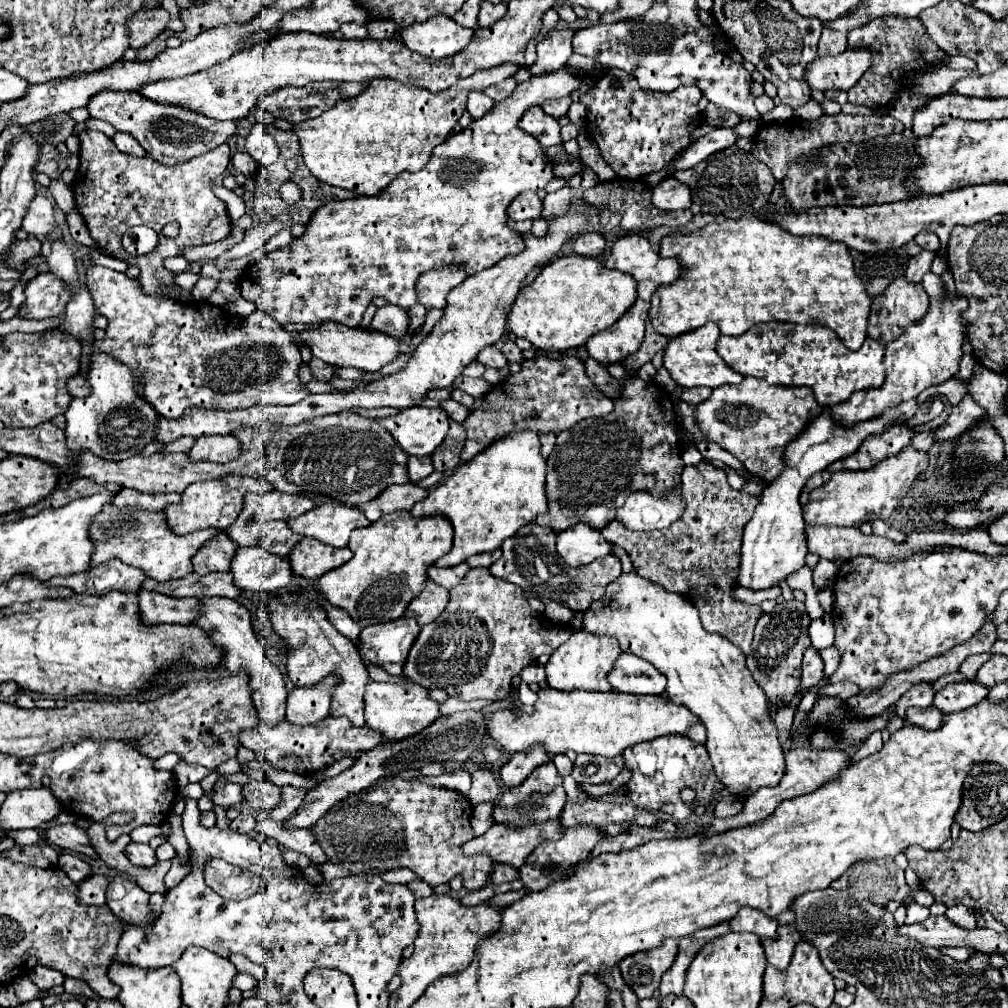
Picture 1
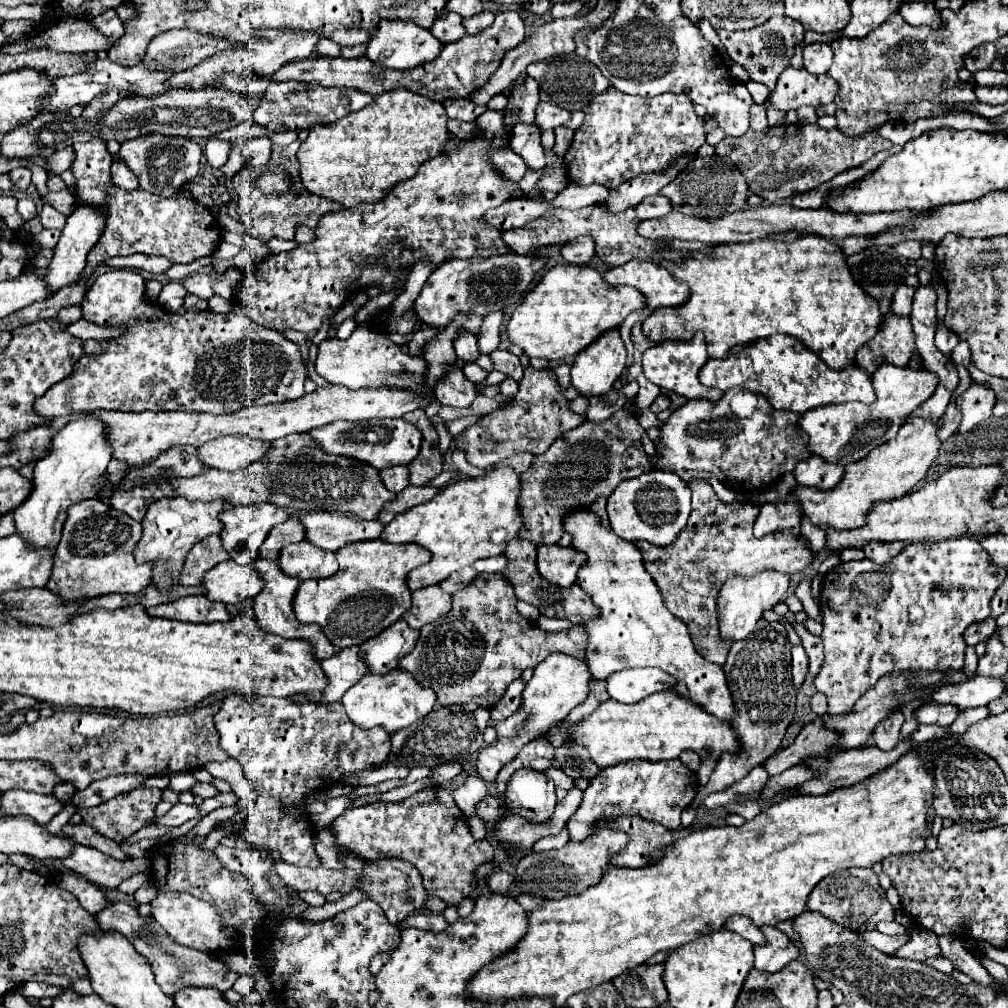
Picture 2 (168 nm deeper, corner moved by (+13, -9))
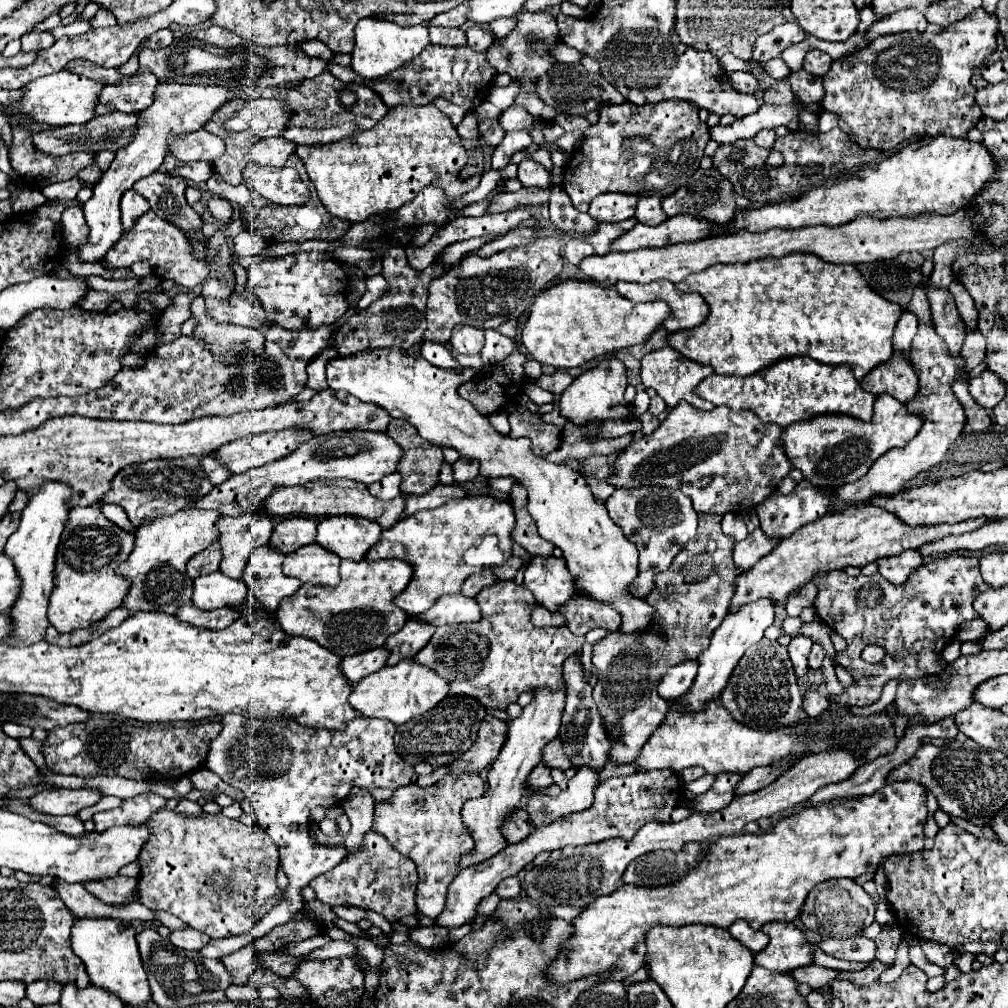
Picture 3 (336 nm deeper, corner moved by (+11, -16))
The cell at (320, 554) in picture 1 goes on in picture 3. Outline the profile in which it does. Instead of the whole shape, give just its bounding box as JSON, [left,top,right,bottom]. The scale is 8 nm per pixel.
[282,544,340,586]

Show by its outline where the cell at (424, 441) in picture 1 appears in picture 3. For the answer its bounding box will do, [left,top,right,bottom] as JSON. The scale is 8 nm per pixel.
[194,432,404,516]

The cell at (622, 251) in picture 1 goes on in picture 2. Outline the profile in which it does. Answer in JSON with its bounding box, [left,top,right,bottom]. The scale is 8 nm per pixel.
[604,261,690,311]

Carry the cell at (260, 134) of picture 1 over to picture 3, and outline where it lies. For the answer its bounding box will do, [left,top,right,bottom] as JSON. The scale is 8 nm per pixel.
[250,138,296,166]

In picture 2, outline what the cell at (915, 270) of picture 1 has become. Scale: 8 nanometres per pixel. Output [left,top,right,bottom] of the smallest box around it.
[892,285,914,315]

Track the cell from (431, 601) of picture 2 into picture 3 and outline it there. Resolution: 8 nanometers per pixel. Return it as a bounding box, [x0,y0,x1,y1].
[414,594,480,626]

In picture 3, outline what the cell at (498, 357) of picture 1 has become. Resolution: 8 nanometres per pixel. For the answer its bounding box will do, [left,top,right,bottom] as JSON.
[450,326,484,354]

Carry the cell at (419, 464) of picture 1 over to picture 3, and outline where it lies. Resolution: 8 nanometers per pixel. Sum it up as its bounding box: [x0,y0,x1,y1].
[368,472,402,500]

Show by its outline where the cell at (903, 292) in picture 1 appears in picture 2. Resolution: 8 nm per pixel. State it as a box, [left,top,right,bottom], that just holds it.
[856,313,916,375]

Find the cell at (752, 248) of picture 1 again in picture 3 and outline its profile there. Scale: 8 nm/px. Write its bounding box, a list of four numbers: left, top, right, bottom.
[668,254,902,382]

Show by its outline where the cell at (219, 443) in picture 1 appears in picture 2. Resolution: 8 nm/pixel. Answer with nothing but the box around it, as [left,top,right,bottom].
[198,435,270,471]

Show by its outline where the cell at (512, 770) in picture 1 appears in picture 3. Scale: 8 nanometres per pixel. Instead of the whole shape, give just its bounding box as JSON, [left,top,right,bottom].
[542,740,572,770]

